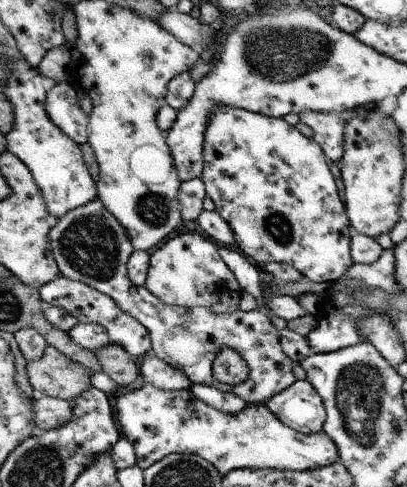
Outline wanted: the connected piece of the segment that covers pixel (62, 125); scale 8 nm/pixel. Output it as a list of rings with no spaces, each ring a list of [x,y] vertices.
[[[72,82],[51,84],[44,100],[50,121],[61,133],[81,146],[88,142],[88,116],[77,104],[78,90]]]

